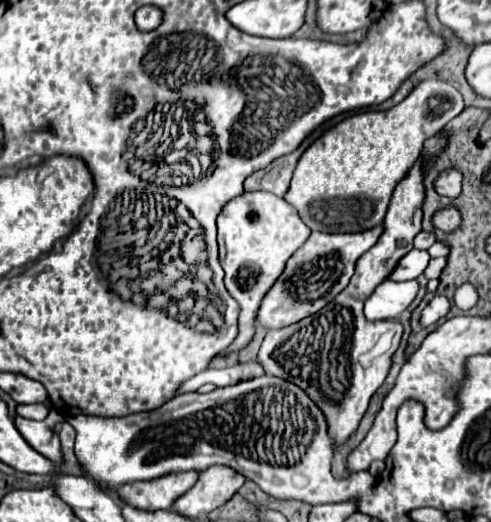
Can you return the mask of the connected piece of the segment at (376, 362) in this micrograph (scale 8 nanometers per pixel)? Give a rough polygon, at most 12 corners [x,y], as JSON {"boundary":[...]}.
{"boundary":[[423,144],[377,244],[315,316],[267,332],[257,362],[325,414],[333,448],[357,432],[403,326],[363,302],[421,232]]}

